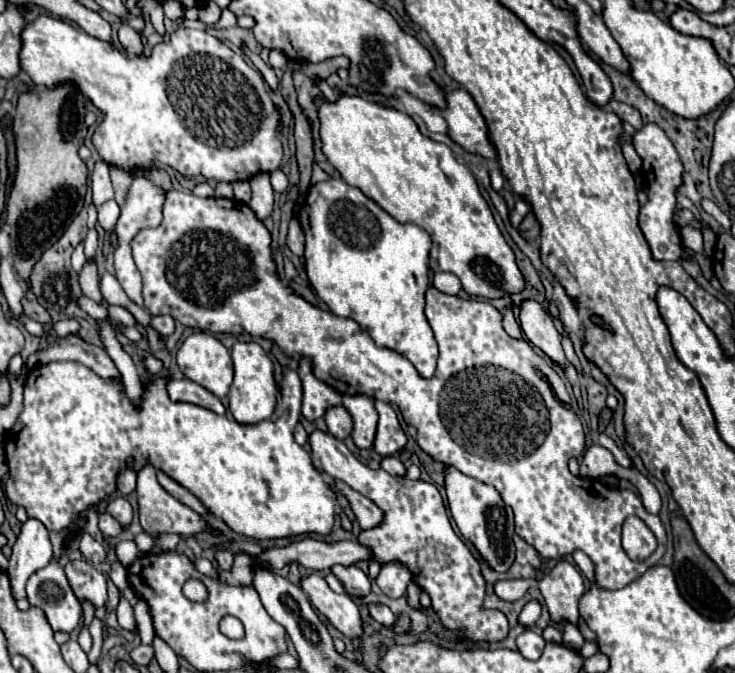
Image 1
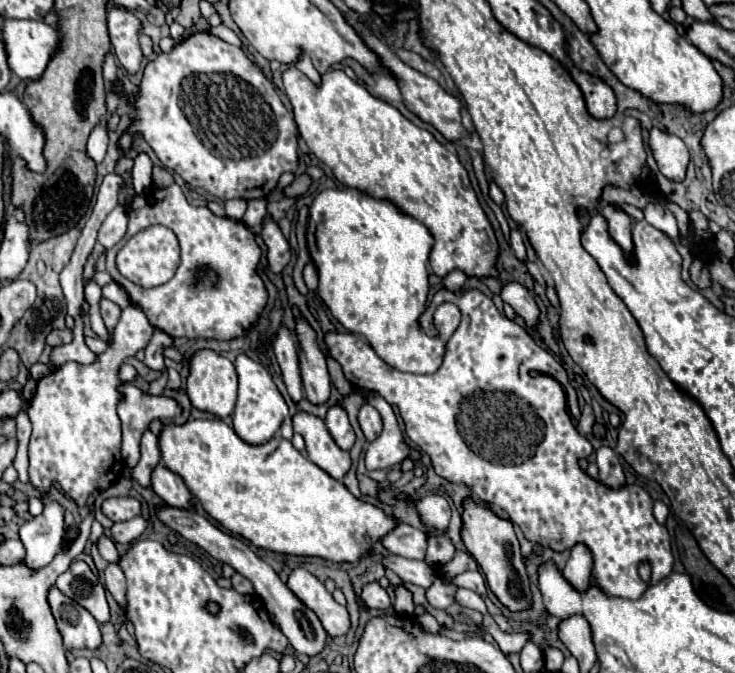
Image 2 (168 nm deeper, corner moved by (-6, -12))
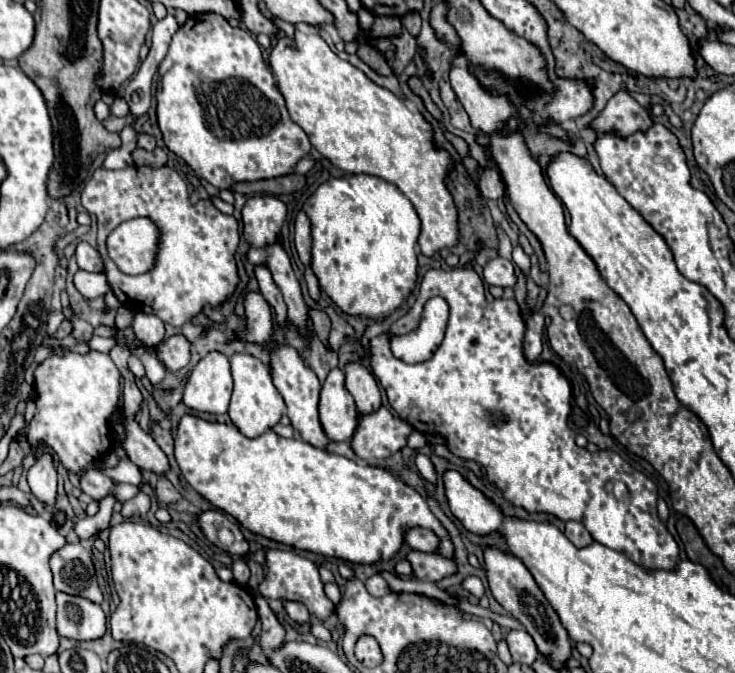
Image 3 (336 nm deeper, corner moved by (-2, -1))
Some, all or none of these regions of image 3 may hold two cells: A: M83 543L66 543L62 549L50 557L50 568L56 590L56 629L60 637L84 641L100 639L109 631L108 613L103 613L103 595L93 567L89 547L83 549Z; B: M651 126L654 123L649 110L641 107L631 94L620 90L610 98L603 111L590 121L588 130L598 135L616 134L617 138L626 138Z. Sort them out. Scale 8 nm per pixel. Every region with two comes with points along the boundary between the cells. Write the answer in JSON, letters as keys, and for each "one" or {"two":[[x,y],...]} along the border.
{"A":{"two":[[56,591],[61,590],[69,594],[83,596],[92,602],[102,605]]},"B":"one"}

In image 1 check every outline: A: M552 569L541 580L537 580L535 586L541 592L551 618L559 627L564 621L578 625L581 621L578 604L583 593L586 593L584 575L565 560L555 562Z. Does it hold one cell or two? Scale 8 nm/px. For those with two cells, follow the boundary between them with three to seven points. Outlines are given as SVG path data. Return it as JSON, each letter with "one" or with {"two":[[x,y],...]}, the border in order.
{"A":"one"}

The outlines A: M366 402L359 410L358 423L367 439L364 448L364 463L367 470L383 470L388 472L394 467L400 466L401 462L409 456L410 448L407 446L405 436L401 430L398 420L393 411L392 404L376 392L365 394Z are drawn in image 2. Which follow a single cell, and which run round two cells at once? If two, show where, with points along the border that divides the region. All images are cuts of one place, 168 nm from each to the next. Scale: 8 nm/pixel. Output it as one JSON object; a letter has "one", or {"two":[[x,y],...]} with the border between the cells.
{"A":{"two":[[366,401],[376,409],[381,418],[380,432],[372,440],[368,441]]}}

